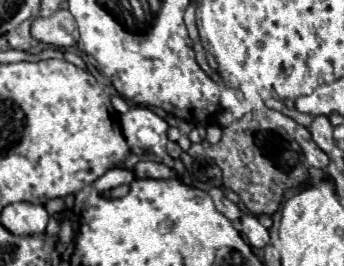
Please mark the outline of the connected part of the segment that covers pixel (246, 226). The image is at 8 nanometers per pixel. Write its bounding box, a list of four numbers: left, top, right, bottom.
[240,216,270,250]

